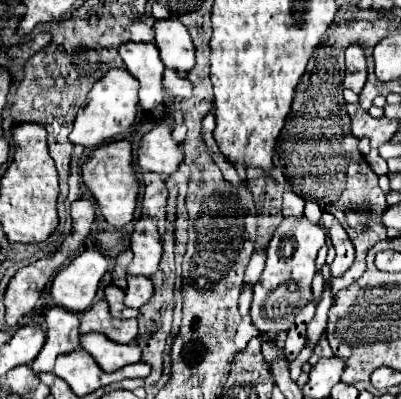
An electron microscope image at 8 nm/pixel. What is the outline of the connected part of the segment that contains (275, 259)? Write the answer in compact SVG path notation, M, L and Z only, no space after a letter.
M306 216L284 218L276 228L266 248L266 266L258 284L254 286L254 298L250 306L252 324L258 328L258 332L276 334L288 330L290 324L294 324L296 312L300 312L312 296L310 284L316 272L316 256L324 242L324 230L318 224L312 224Z

